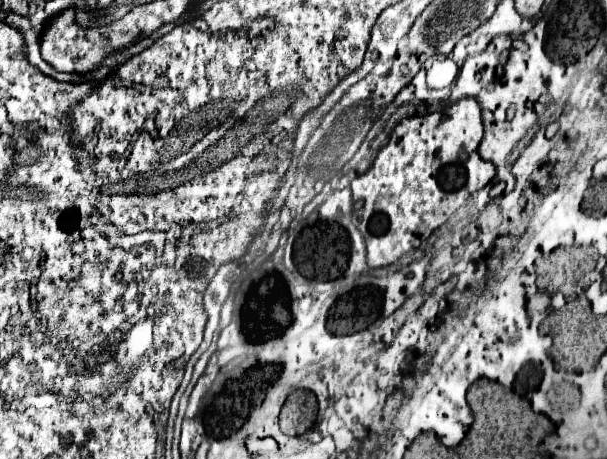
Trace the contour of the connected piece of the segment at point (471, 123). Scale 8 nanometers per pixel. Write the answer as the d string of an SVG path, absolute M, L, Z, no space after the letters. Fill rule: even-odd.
M460 99L440 113L430 115L414 115L402 119L386 147L380 149L372 167L358 175L352 181L352 197L354 197L354 223L362 233L368 249L368 265L370 267L384 267L400 259L410 249L416 249L422 241L426 241L434 229L438 229L446 219L460 207L464 201L478 189L486 187L494 177L494 165L484 161L478 155L478 143L482 139L482 113L480 105L472 99ZM460 153L466 153L468 159L462 161Z

